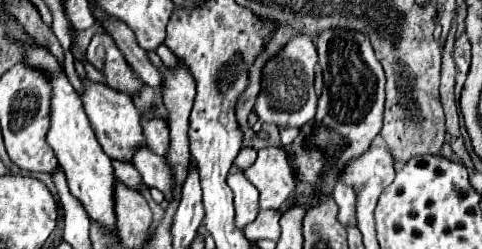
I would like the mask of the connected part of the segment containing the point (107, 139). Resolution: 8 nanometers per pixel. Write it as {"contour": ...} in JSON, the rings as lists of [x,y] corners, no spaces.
{"contour":[[[83,81],[85,85],[85,95],[83,95],[83,105],[85,105],[85,113],[93,125],[93,131],[97,135],[97,141],[101,143],[103,151],[117,161],[125,161],[131,163],[133,155],[137,149],[141,149],[141,145],[145,147],[145,137],[143,137],[143,127],[141,127],[141,115],[137,113],[133,101],[129,95],[115,91],[107,85],[99,85],[93,81]]]}

